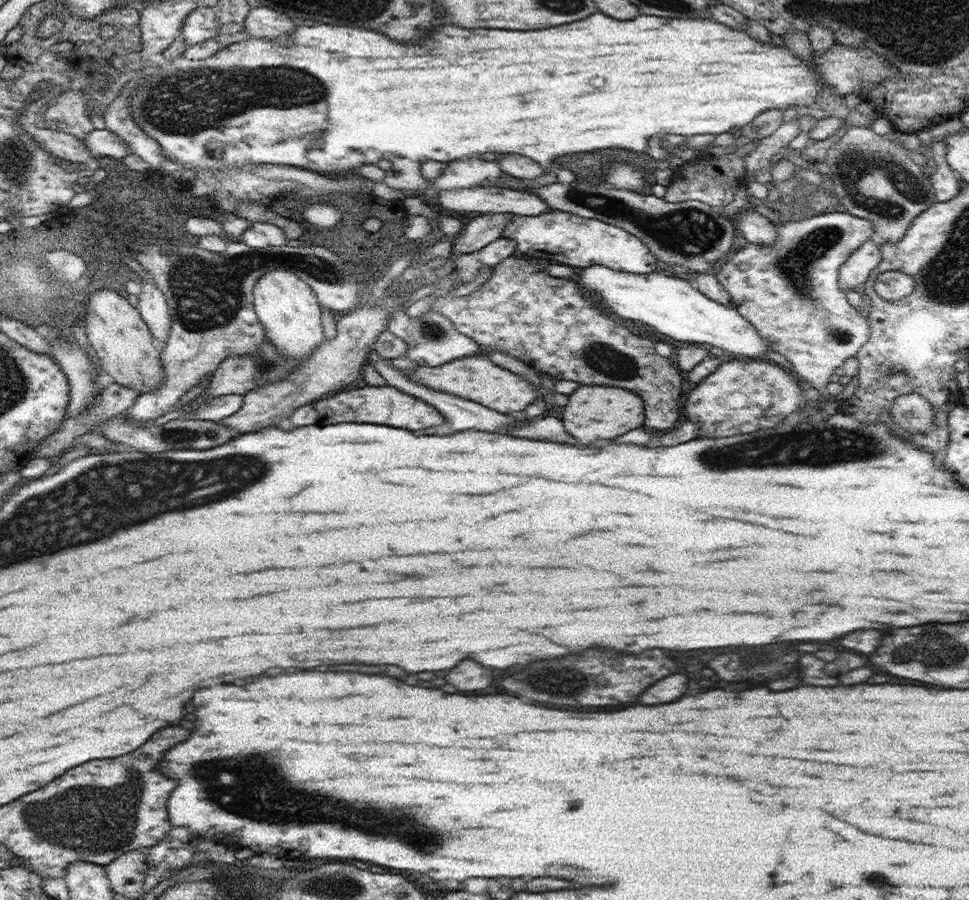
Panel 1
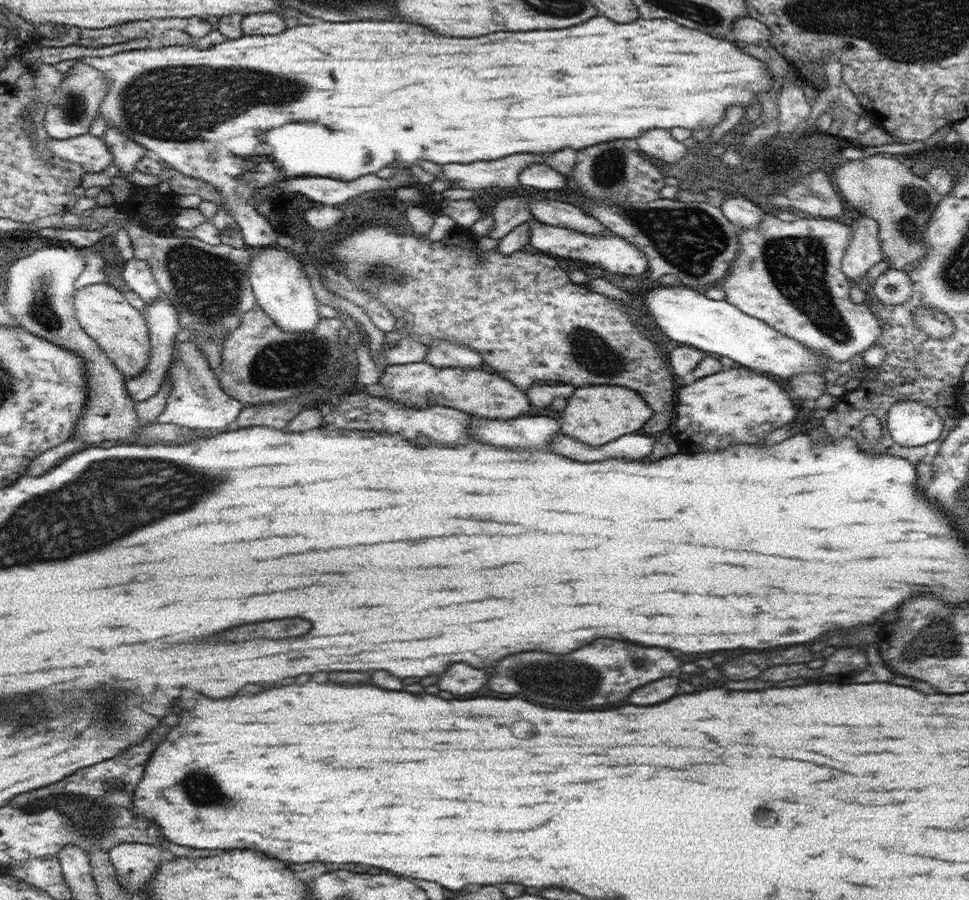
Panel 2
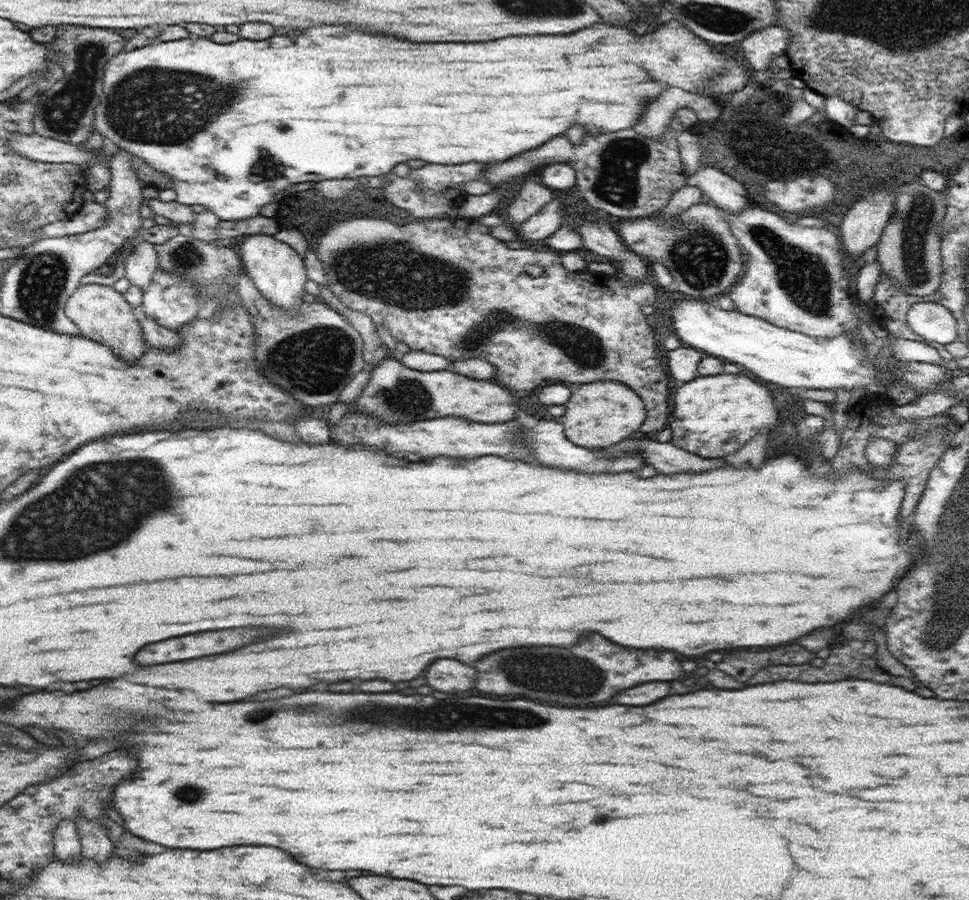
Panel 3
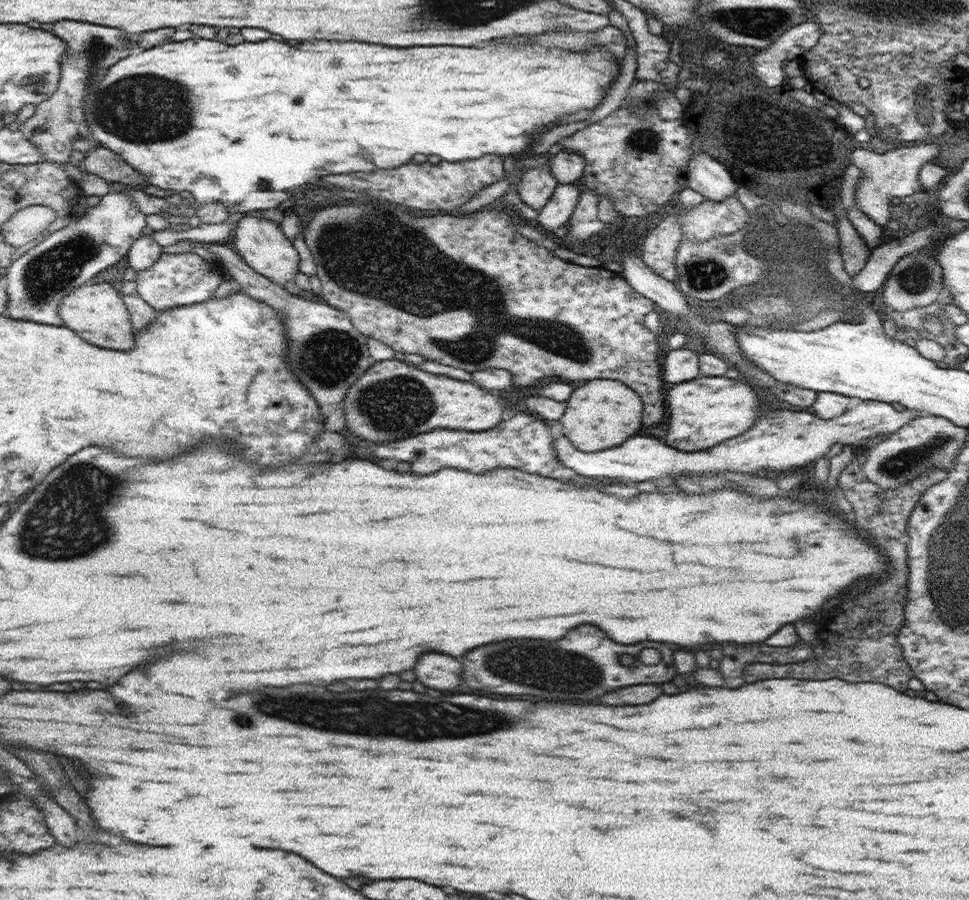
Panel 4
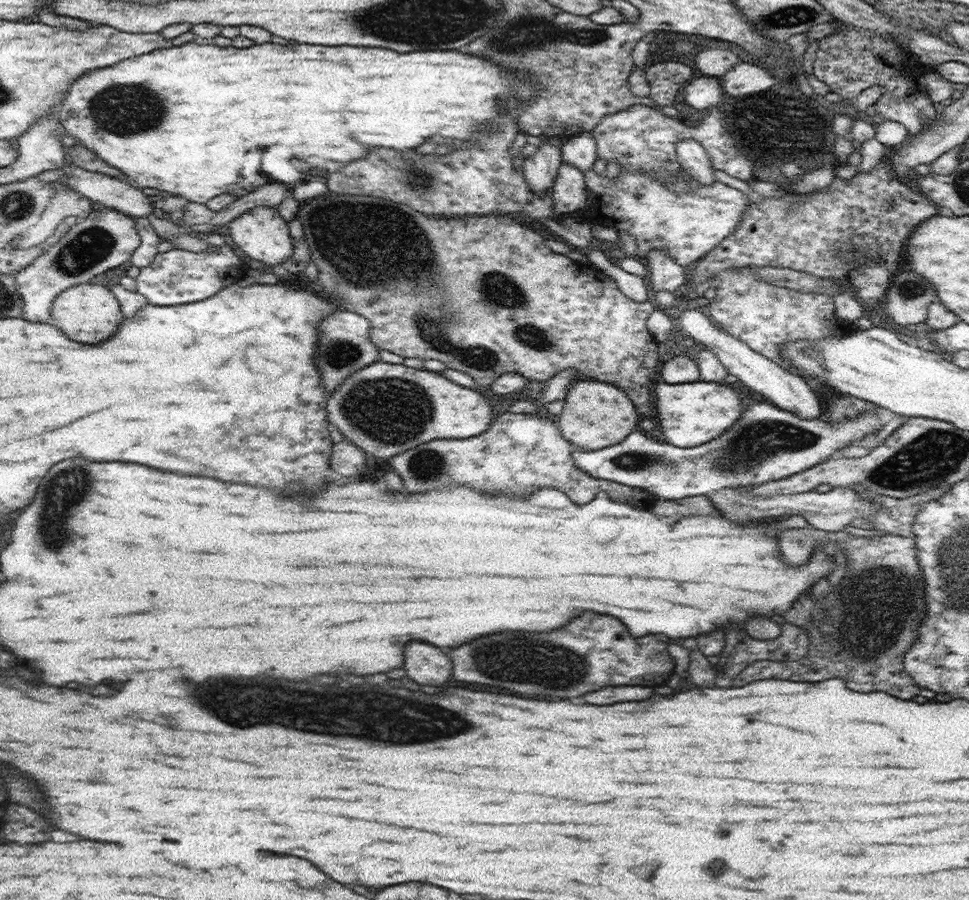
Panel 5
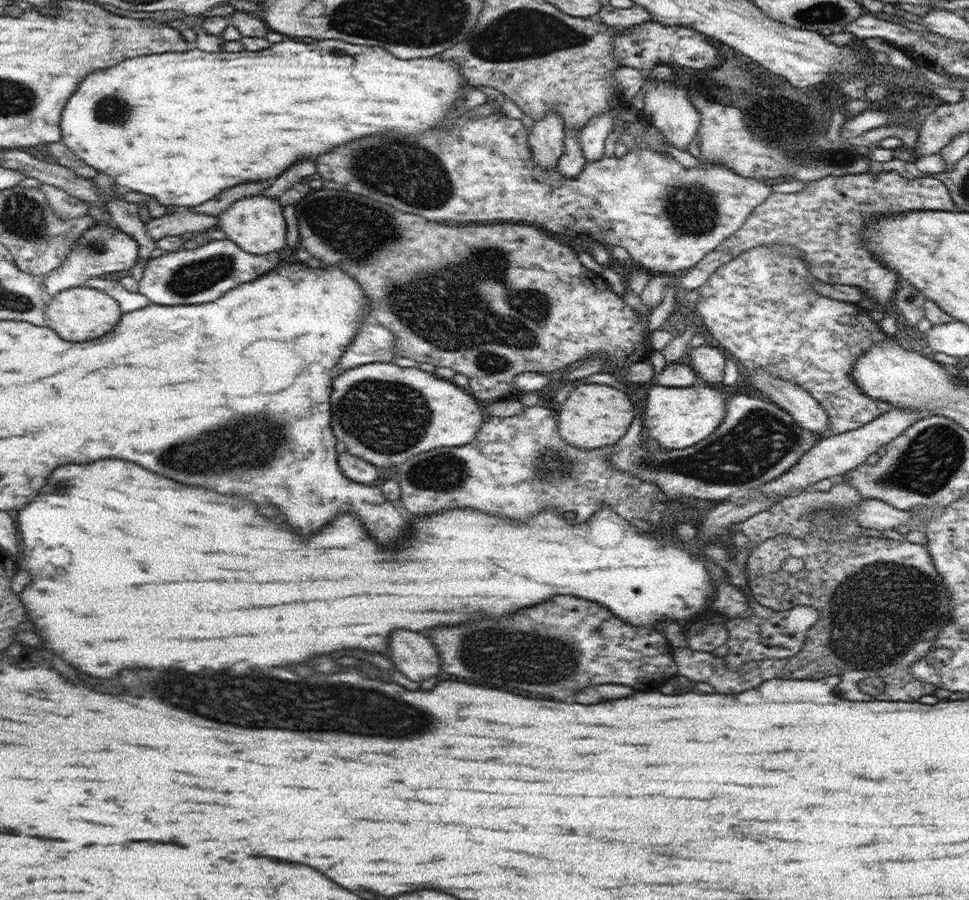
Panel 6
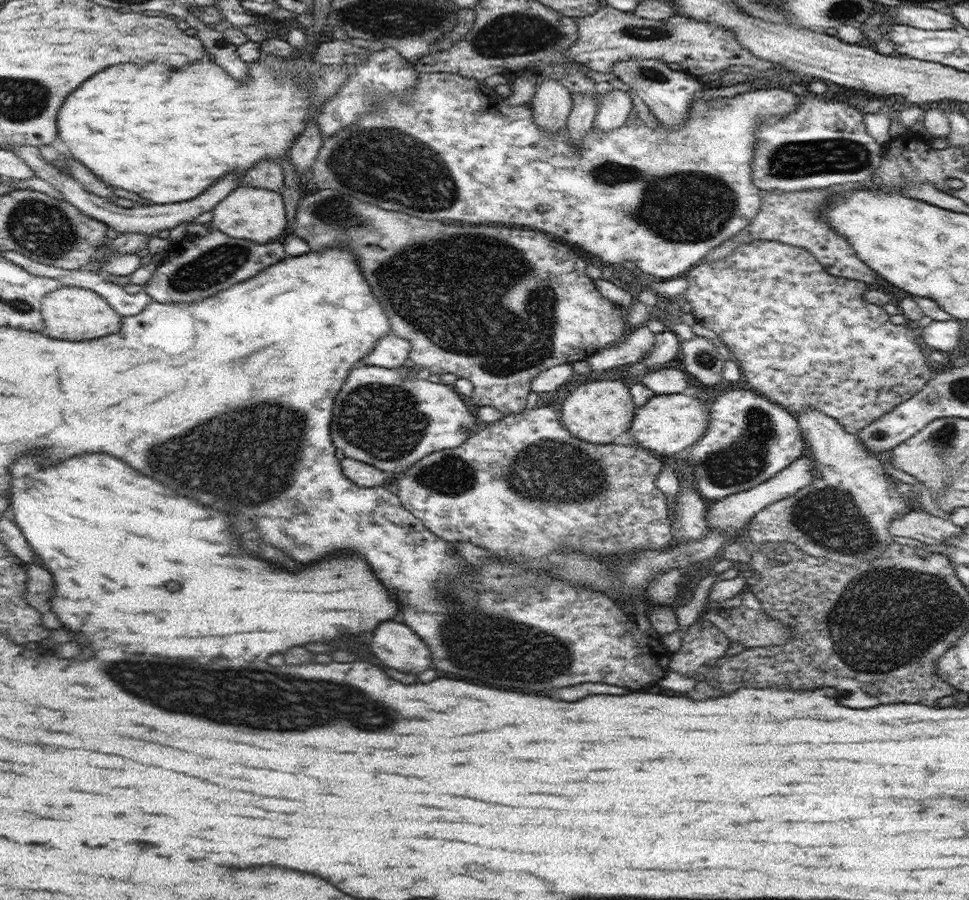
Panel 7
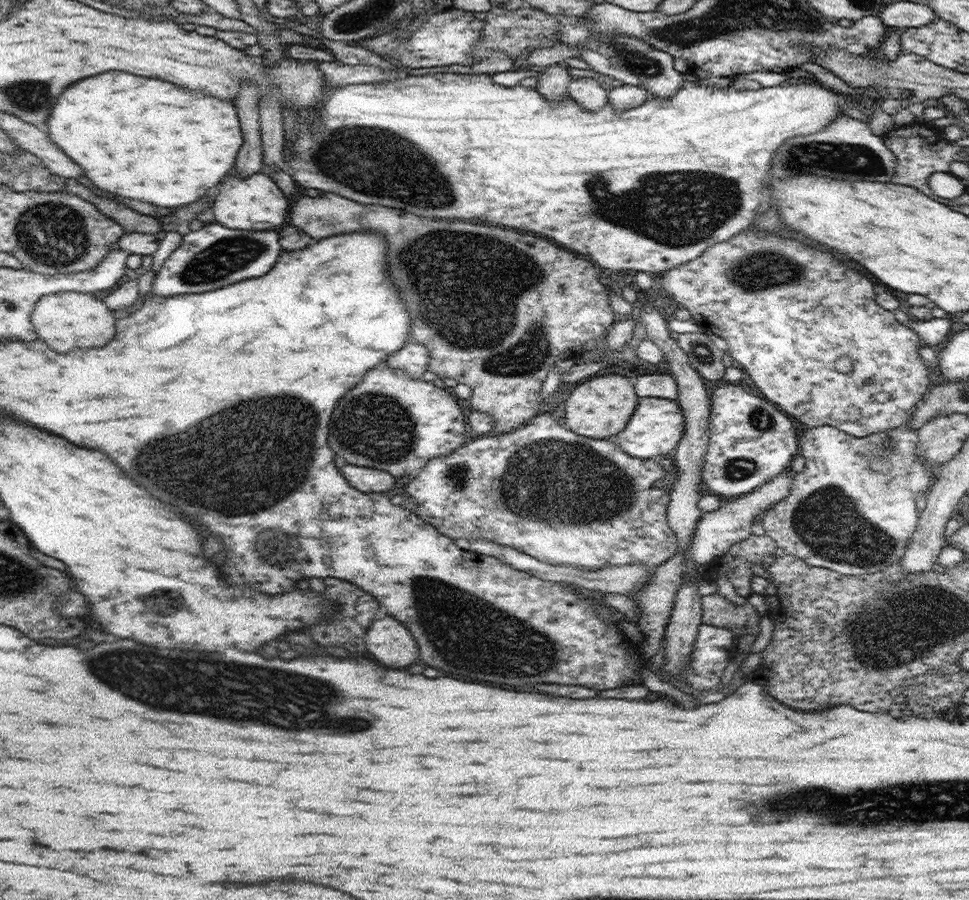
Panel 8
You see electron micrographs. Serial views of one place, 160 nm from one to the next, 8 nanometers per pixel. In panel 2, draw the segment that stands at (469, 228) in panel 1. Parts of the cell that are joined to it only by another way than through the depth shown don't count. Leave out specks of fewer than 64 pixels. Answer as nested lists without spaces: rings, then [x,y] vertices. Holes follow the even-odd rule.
[[[522,196],[498,202],[493,210],[493,216],[495,227],[488,237],[498,239],[504,238],[519,224],[528,223],[534,217],[530,206],[528,206],[528,198]]]

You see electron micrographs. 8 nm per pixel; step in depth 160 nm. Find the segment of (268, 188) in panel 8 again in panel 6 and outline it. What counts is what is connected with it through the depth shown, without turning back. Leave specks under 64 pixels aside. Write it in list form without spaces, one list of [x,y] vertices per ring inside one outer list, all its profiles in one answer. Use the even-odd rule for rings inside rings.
[[[248,196],[232,204],[228,210],[218,216],[216,227],[226,233],[242,250],[255,255],[279,252],[287,245],[287,224],[283,215],[283,207],[277,199],[268,196]]]

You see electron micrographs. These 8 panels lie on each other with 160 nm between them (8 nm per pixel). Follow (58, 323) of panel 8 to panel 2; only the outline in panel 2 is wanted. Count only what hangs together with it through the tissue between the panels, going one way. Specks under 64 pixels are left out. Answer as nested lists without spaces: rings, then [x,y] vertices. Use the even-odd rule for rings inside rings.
[[[108,282],[79,288],[74,291],[73,298],[75,317],[83,331],[101,346],[124,378],[136,378],[151,357],[149,328],[144,312],[130,305],[124,298],[124,292],[117,286],[108,286]]]

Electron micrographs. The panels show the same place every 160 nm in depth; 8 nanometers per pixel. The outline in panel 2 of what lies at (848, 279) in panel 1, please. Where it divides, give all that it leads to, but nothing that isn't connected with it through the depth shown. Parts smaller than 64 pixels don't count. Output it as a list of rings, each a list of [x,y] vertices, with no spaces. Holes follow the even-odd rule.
[[[862,215],[851,226],[848,248],[844,253],[841,269],[850,280],[864,280],[876,263],[884,262],[879,226],[876,219]]]

